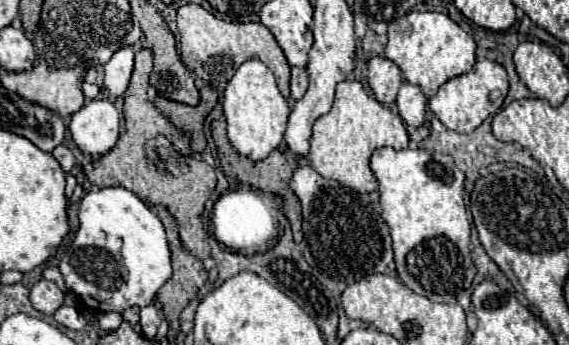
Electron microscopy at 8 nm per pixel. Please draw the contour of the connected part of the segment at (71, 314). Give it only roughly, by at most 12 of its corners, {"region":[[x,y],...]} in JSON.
{"region":[[66,305],[54,313],[60,325],[84,329],[86,319]]}

